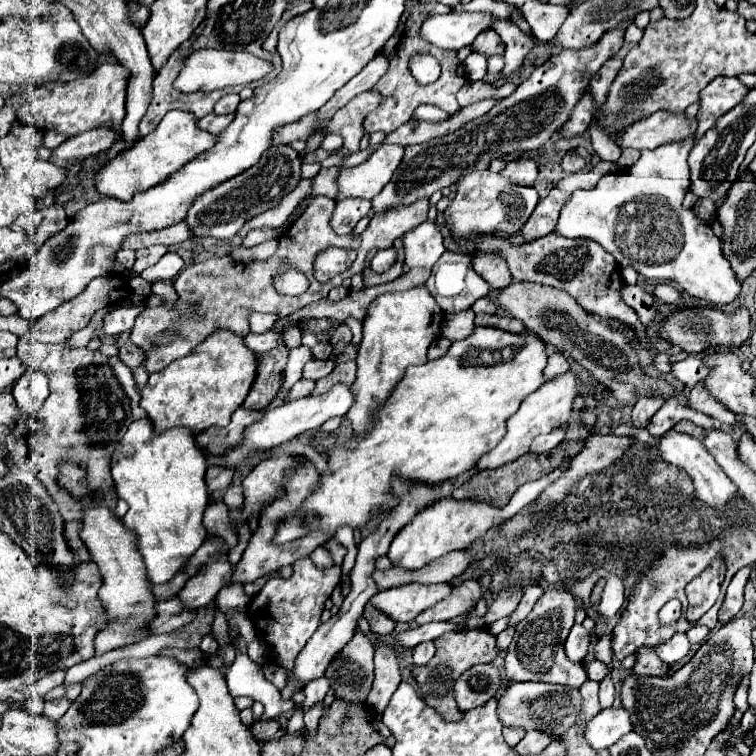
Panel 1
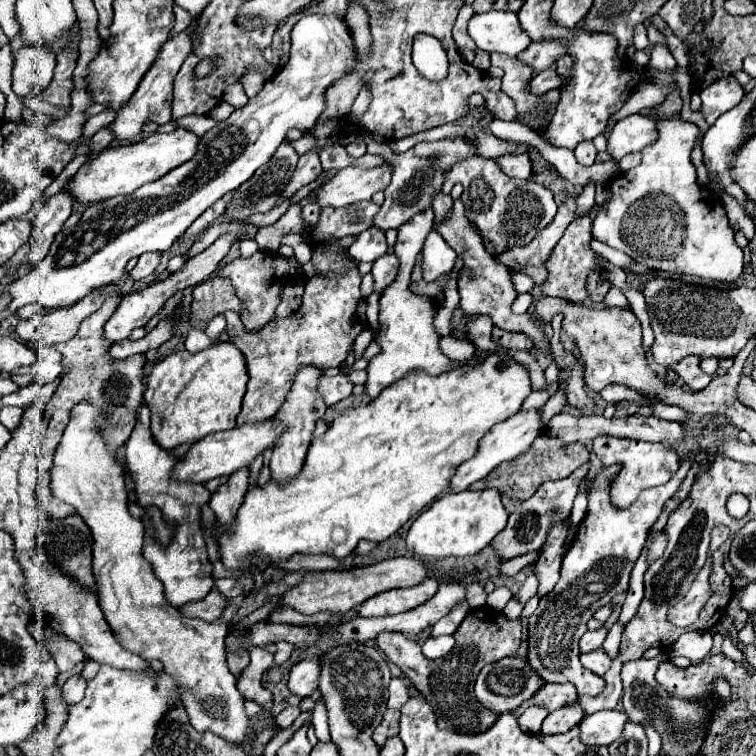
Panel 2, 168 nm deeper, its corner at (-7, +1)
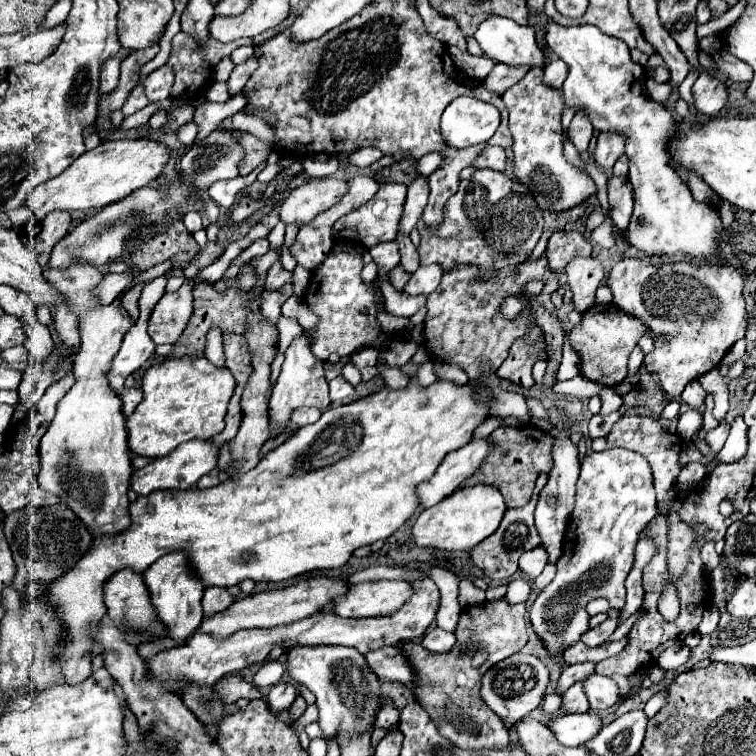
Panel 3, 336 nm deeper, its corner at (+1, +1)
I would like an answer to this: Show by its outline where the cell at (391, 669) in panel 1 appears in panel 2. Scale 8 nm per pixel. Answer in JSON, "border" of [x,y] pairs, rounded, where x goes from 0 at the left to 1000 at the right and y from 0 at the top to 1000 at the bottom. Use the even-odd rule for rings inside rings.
{"border":[[[517,898],[517,906],[515,906],[515,927],[512,927],[512,935],[515,938],[530,938],[536,933],[536,925],[541,925],[538,919],[538,909],[530,898]]]}

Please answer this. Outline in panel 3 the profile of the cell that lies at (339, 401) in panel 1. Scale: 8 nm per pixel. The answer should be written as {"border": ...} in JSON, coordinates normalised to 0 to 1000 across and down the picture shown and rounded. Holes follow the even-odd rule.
{"border":[[[255,581],[247,586],[239,586],[234,594],[229,594],[229,599],[202,607],[197,615],[181,620],[173,631],[173,647],[181,655],[197,655],[208,647],[253,647],[263,636],[263,631],[269,631],[282,618],[287,618],[287,599],[290,599],[290,591],[274,583]]]}

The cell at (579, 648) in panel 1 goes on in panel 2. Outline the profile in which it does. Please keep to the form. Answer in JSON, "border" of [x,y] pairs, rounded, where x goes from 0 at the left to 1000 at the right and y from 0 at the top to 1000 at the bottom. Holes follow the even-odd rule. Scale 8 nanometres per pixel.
{"border":[[[795,829],[795,832],[790,832],[790,835],[776,835],[776,837],[769,843],[769,848],[766,848],[769,864],[779,864],[779,861],[784,861],[784,858],[792,858],[795,851],[798,851],[798,845],[800,845],[800,840],[803,840],[803,829]]]}

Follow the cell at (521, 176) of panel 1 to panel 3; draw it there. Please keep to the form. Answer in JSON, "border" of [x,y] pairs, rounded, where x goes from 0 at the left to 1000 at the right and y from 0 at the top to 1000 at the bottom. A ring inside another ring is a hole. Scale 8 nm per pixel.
{"border":[[[642,194],[636,200],[636,205],[626,213],[626,221],[636,224],[636,221],[644,221],[644,224],[655,224],[655,226],[665,226],[668,224],[668,213],[671,213],[671,205],[663,194]]]}

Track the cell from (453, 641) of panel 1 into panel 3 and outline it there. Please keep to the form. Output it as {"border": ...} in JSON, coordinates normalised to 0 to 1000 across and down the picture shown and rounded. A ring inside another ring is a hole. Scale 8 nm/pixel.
{"border":[[[657,792],[657,795],[639,795],[634,800],[618,803],[607,819],[607,827],[601,839],[604,844],[602,856],[591,864],[567,864],[554,851],[530,853],[533,866],[541,872],[541,877],[552,890],[549,925],[567,943],[581,970],[607,991],[618,991],[618,993],[668,991],[668,985],[673,985],[673,964],[636,927],[634,911],[636,911],[636,896],[647,882],[652,882],[652,877],[660,877],[663,872],[676,869],[679,864],[689,861],[689,856],[697,851],[694,798],[673,800],[668,792]],[[639,858],[647,864],[644,877],[639,877],[634,885],[623,882],[626,866]],[[594,906],[612,909],[612,911],[594,914]]]}

